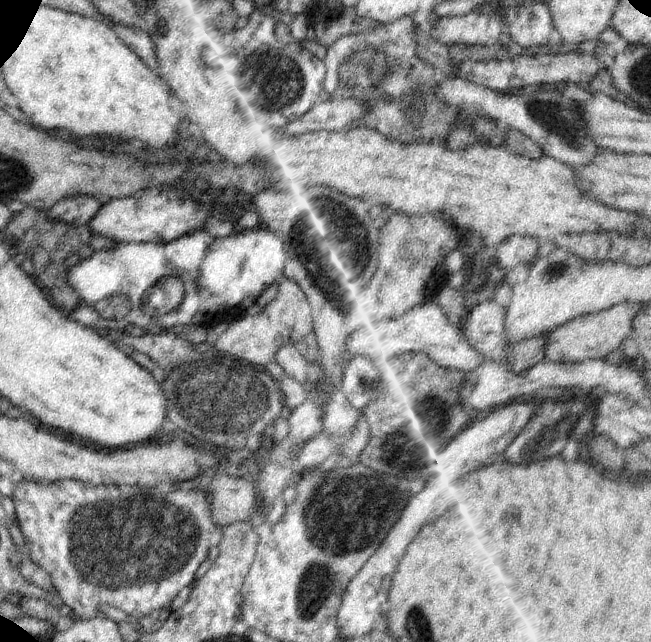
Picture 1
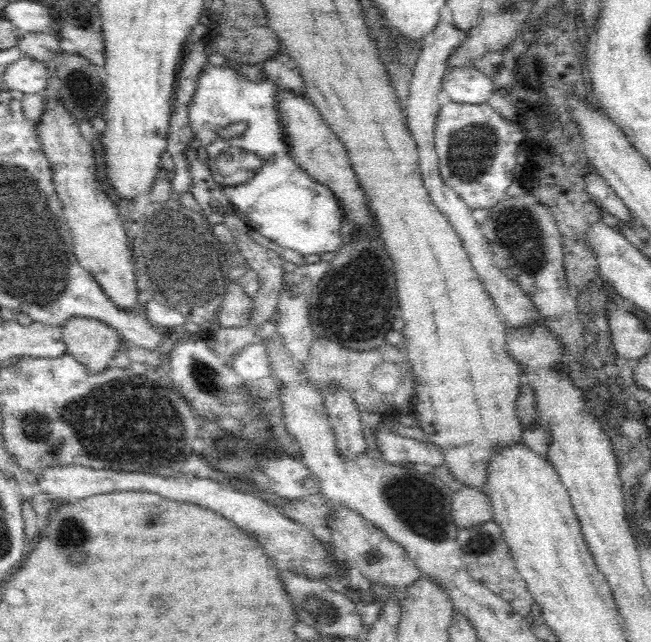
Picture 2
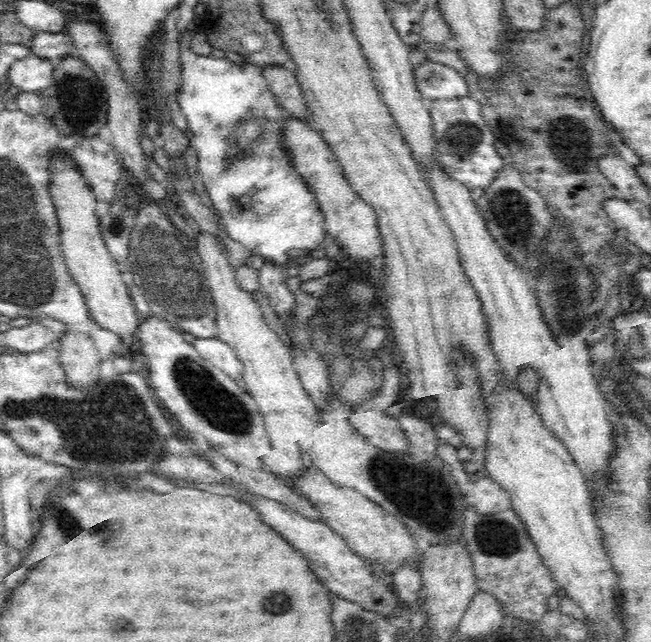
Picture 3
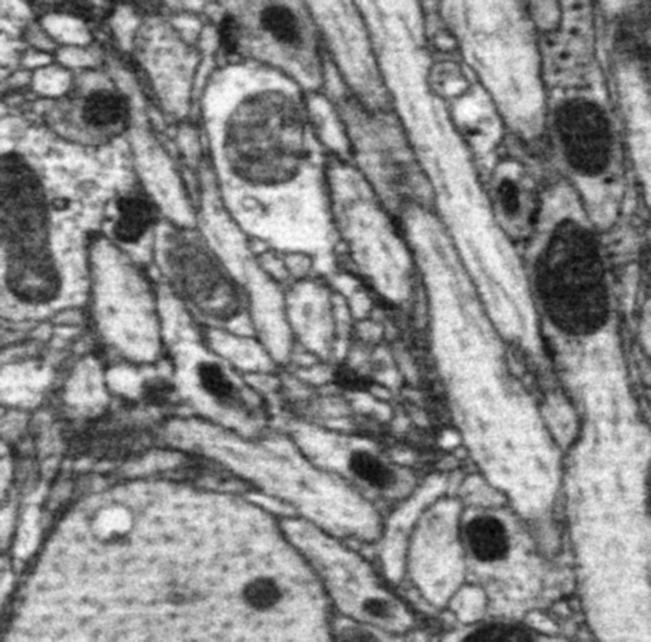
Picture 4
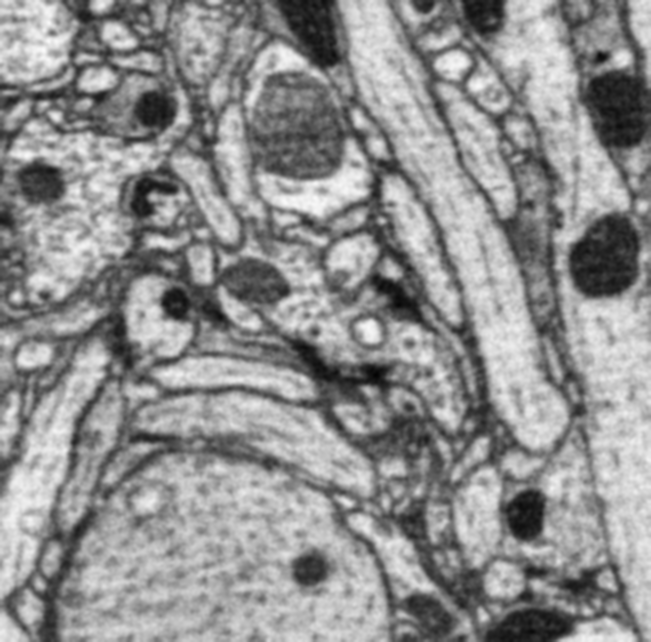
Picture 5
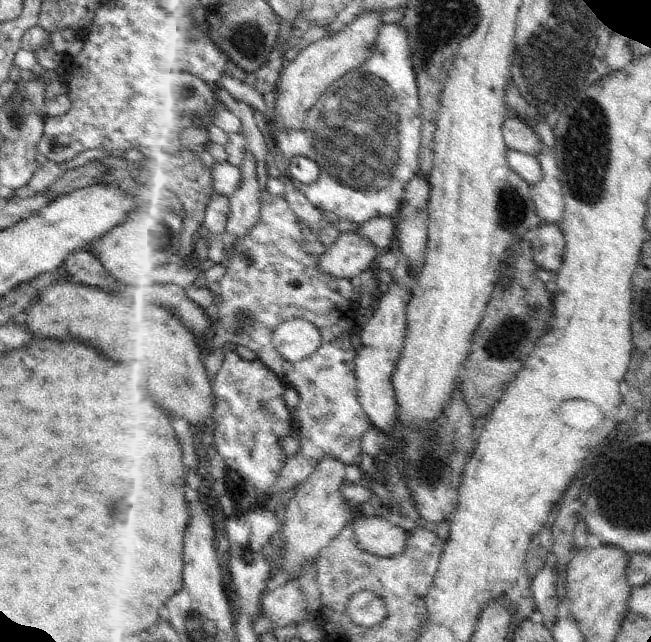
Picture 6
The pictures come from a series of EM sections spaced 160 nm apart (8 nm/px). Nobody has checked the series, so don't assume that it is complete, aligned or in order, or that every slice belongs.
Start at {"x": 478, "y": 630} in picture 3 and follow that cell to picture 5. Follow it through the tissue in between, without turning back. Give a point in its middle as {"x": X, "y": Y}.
{"x": 502, "y": 581}

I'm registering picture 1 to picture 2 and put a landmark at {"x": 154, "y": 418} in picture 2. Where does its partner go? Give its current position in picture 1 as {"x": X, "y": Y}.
{"x": 351, "y": 494}

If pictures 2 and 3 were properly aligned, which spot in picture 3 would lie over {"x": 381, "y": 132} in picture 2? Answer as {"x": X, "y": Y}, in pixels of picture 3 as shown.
{"x": 365, "y": 125}

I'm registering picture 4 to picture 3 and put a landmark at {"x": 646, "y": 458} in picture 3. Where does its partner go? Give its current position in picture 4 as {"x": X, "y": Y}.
{"x": 635, "y": 465}

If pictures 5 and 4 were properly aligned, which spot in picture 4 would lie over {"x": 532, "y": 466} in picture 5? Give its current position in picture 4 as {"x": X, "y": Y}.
{"x": 504, "y": 488}

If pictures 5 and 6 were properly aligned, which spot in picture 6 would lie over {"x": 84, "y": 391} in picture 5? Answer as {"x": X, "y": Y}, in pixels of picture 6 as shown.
{"x": 47, "y": 245}

